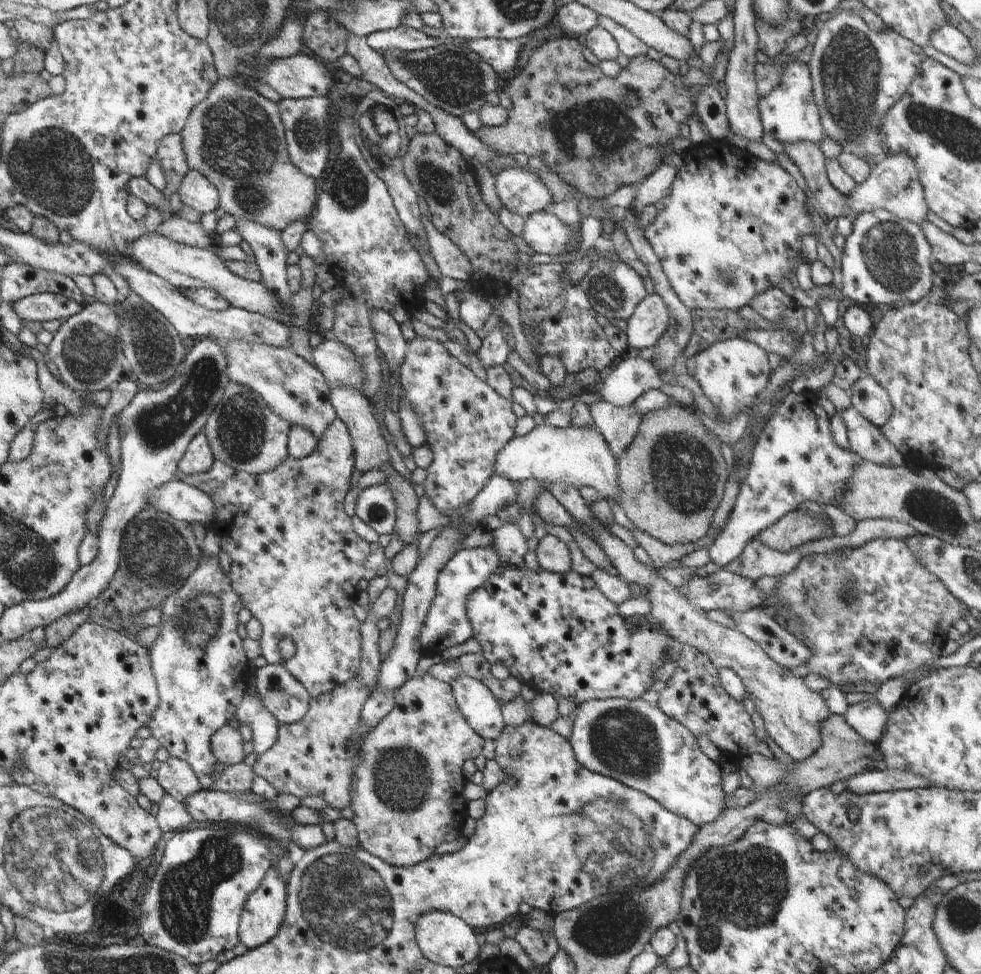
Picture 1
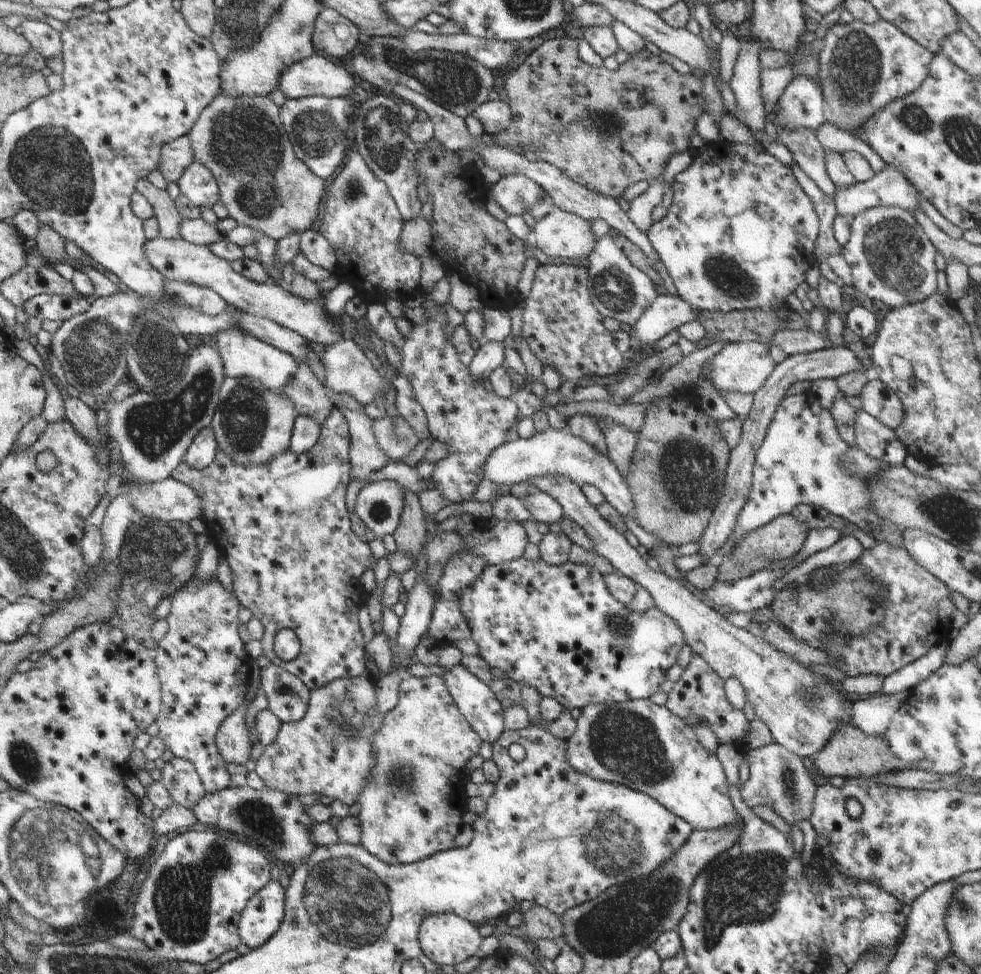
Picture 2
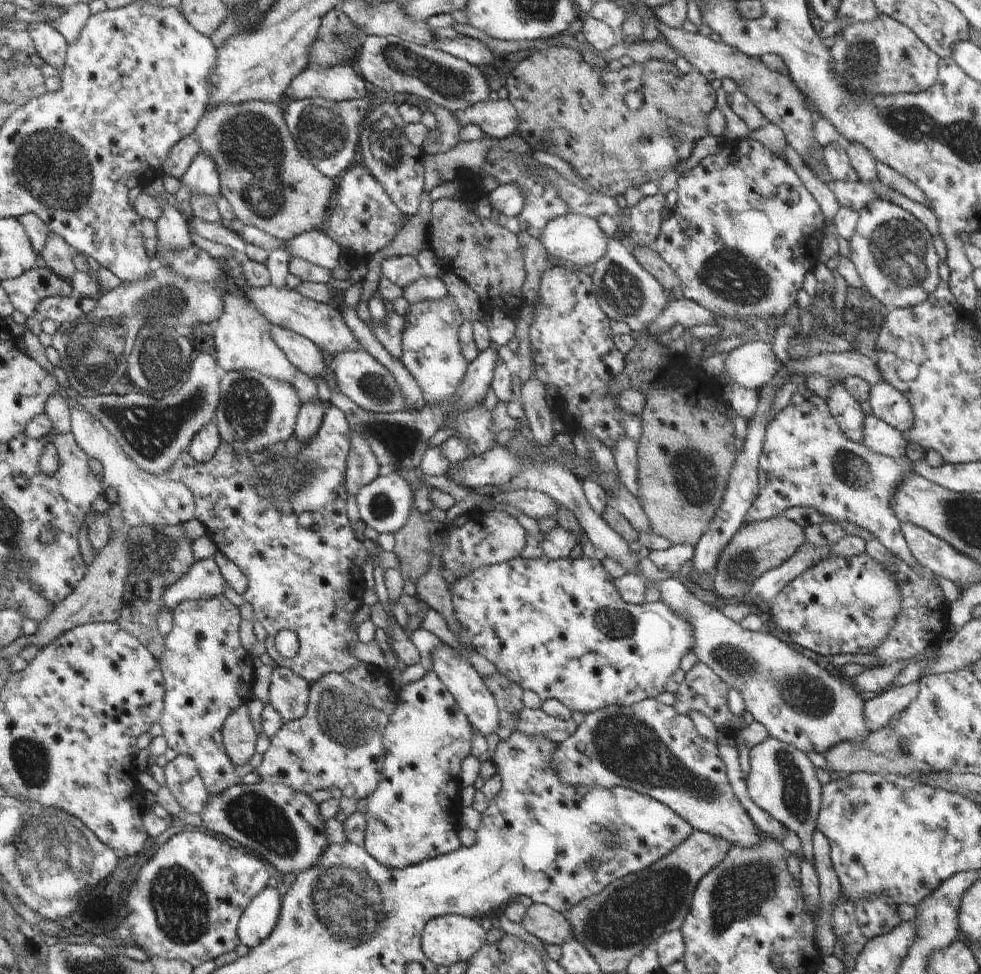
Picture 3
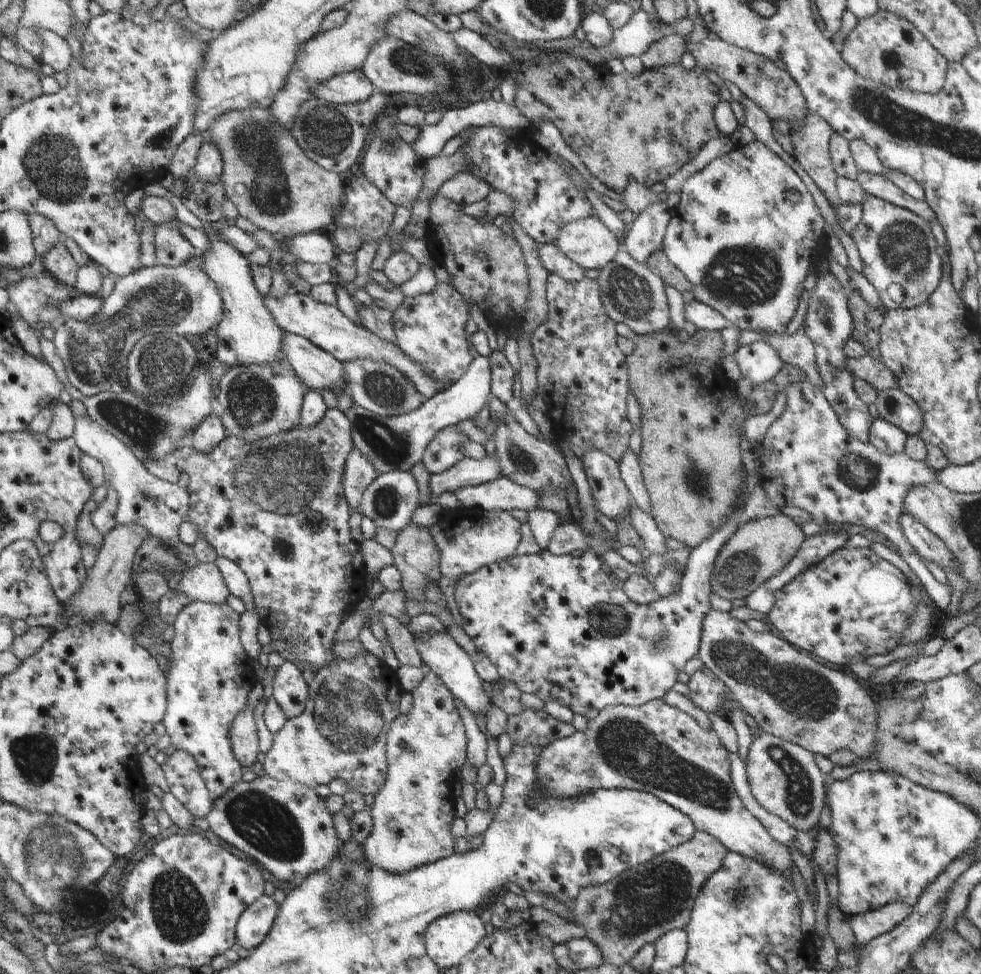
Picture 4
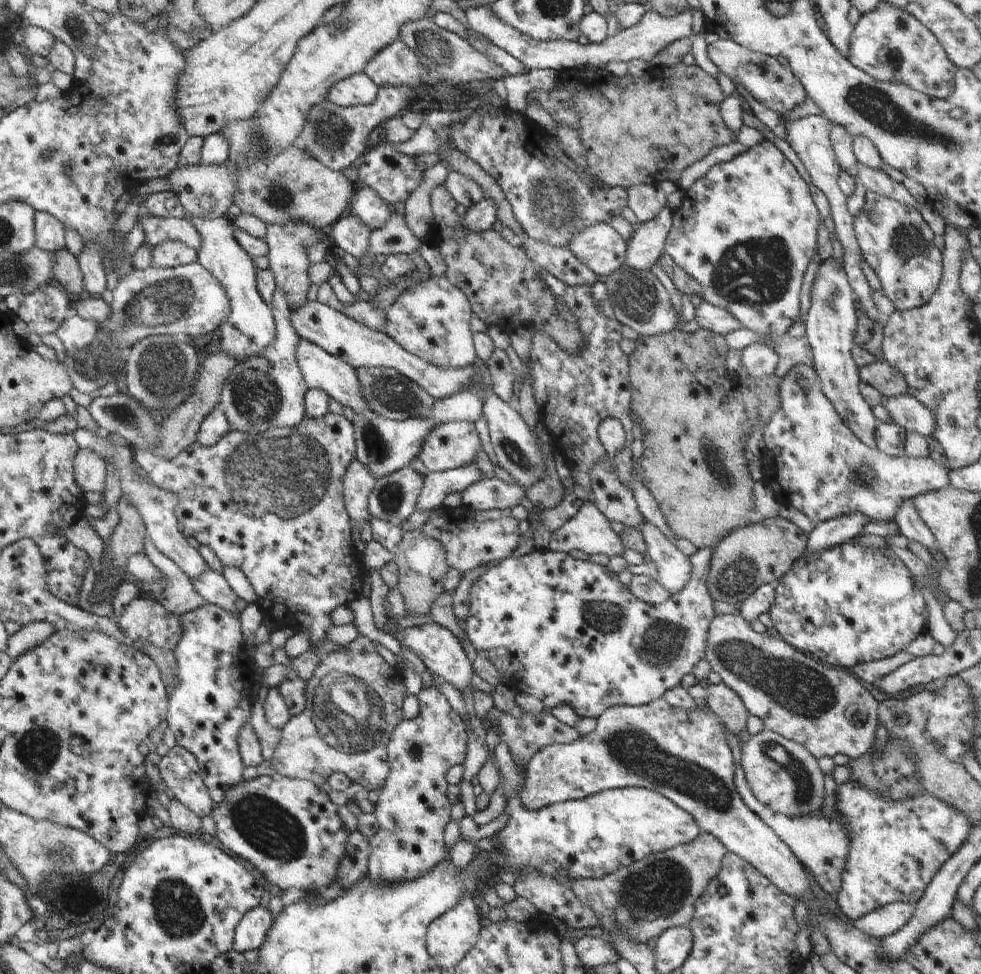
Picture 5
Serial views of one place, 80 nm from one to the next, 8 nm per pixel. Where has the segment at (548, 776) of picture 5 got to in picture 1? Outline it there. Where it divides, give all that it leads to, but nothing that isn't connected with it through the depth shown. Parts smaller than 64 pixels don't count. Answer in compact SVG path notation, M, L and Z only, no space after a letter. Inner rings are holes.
M592 699L583 702L581 705L575 707L574 710L574 722L572 724L572 734L570 734L569 741L574 753L574 758L578 764L586 767L593 773L616 779L618 782L625 784L631 789L639 790L649 797L652 797L656 802L659 802L664 808L667 808L670 812L683 816L693 822L698 828L712 824L722 816L722 811L730 806L725 805L727 800L726 794L722 786L723 770L719 762L712 761L698 746L697 738L688 730L683 724L680 724L676 719L670 718L667 714L664 714L658 705L652 705L644 699L628 700L621 699Z

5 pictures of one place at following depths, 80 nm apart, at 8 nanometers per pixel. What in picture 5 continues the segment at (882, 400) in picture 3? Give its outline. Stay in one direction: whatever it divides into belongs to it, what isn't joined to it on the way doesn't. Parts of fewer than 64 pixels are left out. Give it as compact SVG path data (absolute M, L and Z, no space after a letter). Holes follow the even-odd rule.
M906 393L897 397L887 397L883 406L898 426L907 432L917 432L932 441L937 427L934 413L916 397Z

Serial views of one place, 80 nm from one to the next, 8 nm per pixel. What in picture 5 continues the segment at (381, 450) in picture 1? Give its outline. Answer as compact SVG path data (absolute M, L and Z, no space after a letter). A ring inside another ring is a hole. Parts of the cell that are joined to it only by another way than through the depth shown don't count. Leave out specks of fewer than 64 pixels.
M352 461L343 478L345 507L350 517L351 528L362 530L371 520L368 510L370 491L374 488L375 478L361 462Z

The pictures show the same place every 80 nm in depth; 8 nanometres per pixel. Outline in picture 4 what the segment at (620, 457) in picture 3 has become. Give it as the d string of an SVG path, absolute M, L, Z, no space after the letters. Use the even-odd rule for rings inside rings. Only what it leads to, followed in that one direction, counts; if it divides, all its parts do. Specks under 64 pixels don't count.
M629 448L618 464L621 479L628 488L634 504L652 517L651 498L643 481L637 455Z

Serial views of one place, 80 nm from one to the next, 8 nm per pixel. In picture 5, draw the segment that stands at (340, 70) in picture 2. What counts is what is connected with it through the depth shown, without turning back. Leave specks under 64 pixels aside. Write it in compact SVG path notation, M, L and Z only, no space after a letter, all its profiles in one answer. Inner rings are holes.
M358 73L334 83L327 100L343 107L371 105L378 96L379 86L374 84L366 73Z

